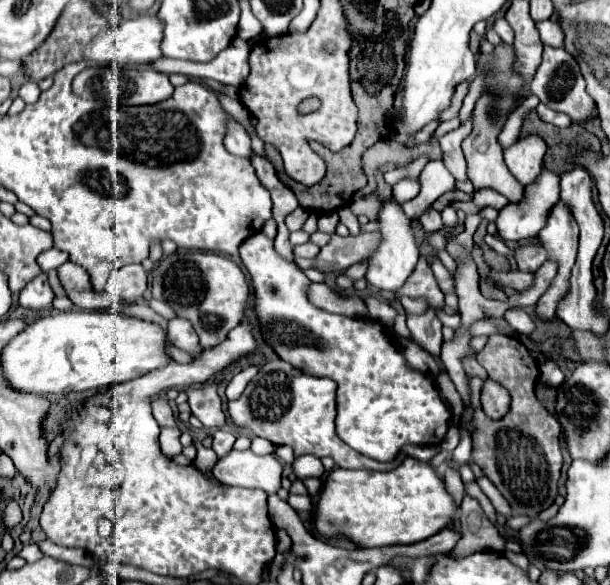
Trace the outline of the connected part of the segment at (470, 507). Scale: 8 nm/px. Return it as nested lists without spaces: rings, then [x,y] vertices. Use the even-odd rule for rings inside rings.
[[[464,495],[460,503],[460,527],[464,537],[458,541],[452,553],[466,557],[476,551],[506,551],[506,539],[498,533],[498,529],[488,521],[480,503],[470,495]]]

